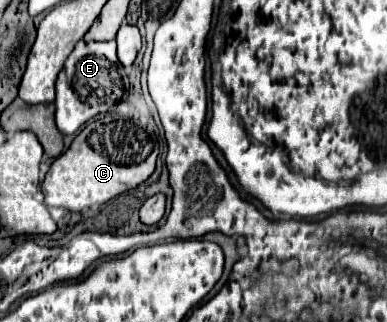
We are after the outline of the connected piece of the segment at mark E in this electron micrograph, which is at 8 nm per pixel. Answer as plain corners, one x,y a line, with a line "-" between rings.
77,42
57,78
55,120
63,134
75,134
79,126
97,114
107,112
123,96
123,66
117,58
115,42

